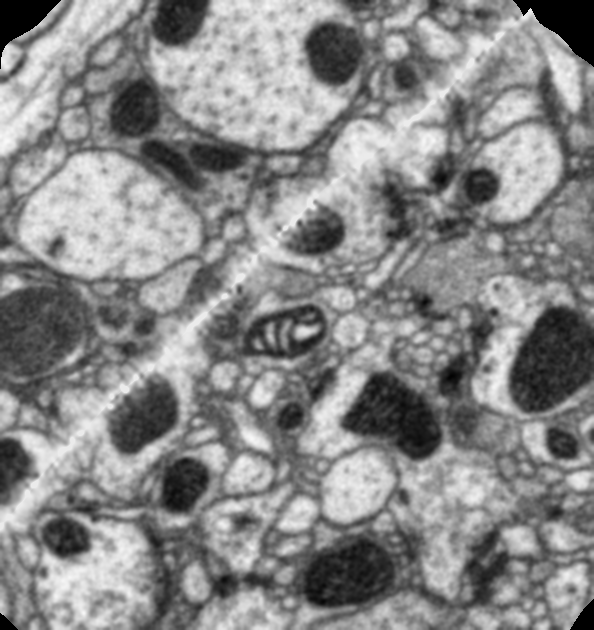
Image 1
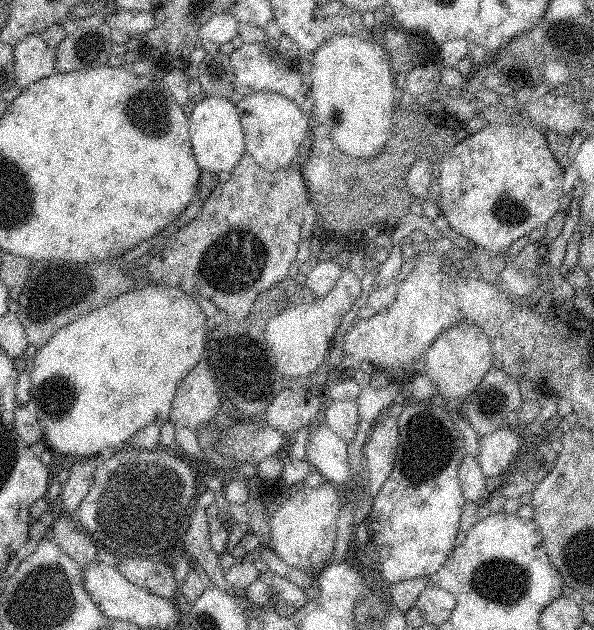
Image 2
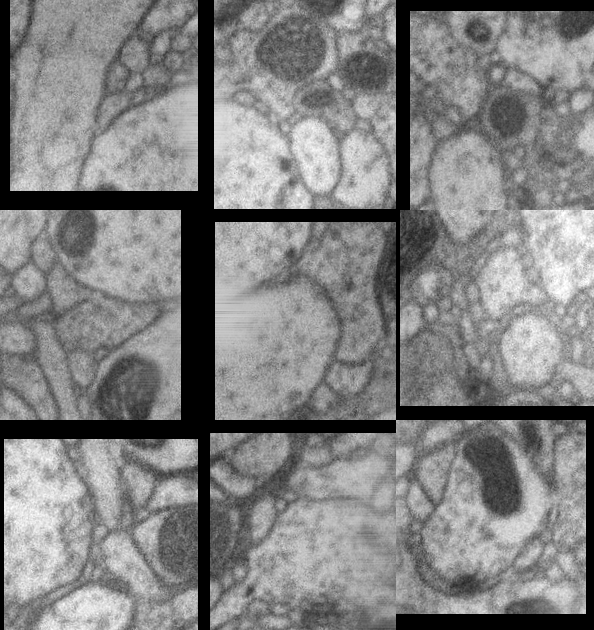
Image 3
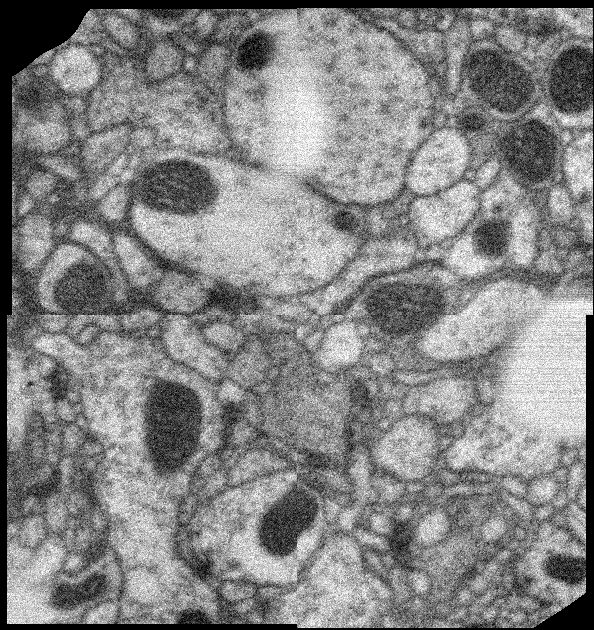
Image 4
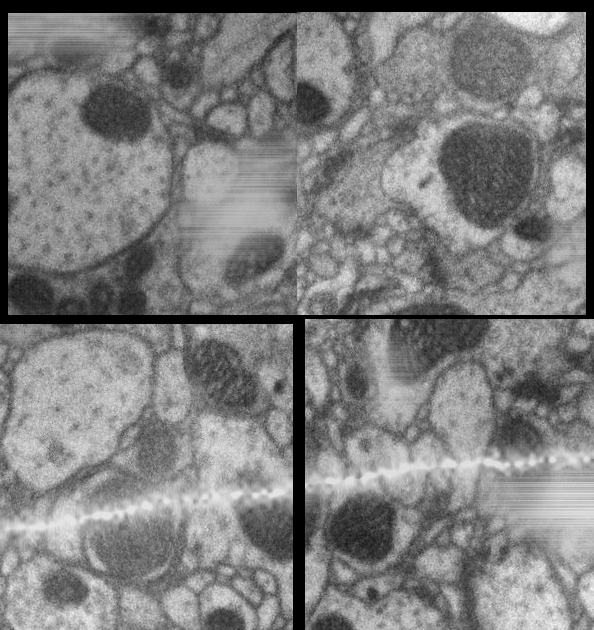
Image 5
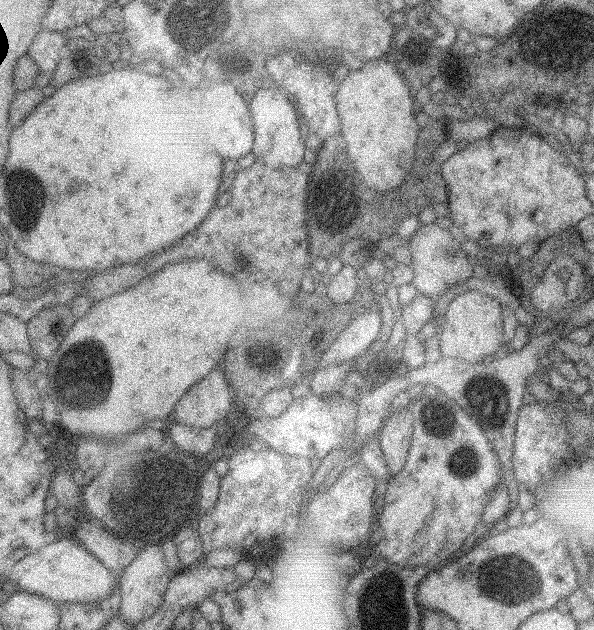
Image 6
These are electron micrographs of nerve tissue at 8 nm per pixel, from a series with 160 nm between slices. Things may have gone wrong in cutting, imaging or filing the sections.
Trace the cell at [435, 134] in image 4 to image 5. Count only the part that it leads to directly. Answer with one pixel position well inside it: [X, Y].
[209, 170]

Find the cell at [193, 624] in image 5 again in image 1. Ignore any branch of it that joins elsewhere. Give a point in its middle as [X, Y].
[1, 405]

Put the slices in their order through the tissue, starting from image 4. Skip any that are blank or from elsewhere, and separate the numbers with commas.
4, 3, 6, 2, 1, 5

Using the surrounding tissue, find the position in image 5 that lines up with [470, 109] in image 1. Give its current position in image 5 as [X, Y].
[261, 69]

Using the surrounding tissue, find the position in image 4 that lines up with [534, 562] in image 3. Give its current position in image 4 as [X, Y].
[239, 595]

